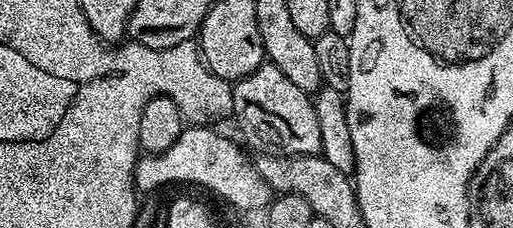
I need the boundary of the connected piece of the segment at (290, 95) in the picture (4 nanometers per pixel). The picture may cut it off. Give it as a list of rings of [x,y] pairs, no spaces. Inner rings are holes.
[[[274,63],[261,64],[260,69],[232,84],[233,109],[232,118],[237,118],[237,127],[241,135],[254,147],[254,152],[266,155],[320,155],[321,138],[319,137],[319,117],[313,108],[310,92],[298,89]]]

